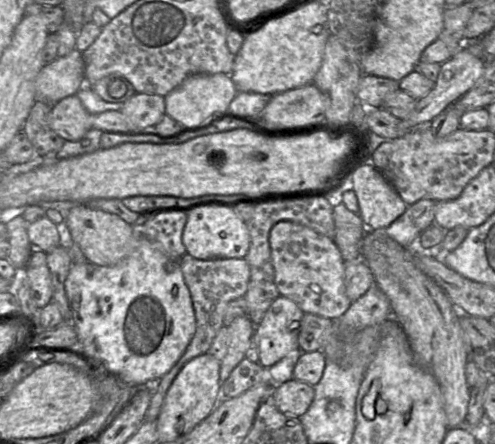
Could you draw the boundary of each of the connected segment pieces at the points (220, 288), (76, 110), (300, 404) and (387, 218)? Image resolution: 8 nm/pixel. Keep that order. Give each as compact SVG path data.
M186 253L182 256L180 268L190 291L196 318L196 330L184 354L178 362L153 385L153 394L145 421L156 421L166 393L182 367L193 358L208 353L218 331L224 326L223 318L229 302L244 298L250 280L250 267L245 258L213 258L200 260Z
M71 95L52 105L48 123L60 137L74 141L91 129L91 114L77 95Z
M293 378L282 384L273 384L273 397L282 413L301 417L314 400L315 388L309 383Z
M365 162L354 170L346 189L355 192L360 208L359 216L369 230L385 230L409 207L393 185L370 162Z

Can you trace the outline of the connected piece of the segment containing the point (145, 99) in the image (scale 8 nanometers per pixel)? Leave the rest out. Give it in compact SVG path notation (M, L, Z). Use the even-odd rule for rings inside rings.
M135 93L123 103L121 112L138 132L151 130L165 113L165 99L155 94Z

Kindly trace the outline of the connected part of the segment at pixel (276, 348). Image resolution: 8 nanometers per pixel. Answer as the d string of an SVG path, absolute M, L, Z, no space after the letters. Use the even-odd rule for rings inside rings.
M282 295L272 302L262 321L256 325L256 334L259 336L259 363L264 368L270 368L292 351L299 350L299 332L304 314L294 301Z

